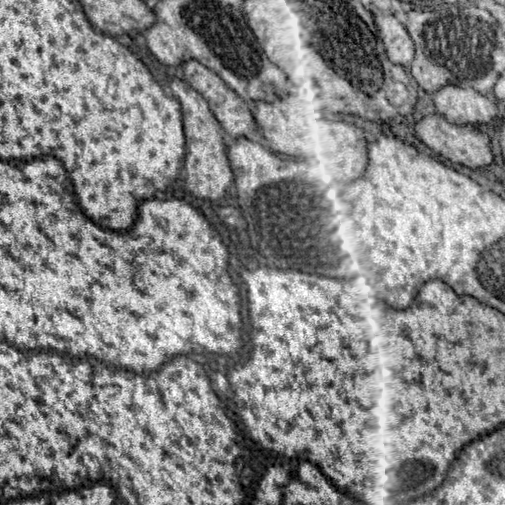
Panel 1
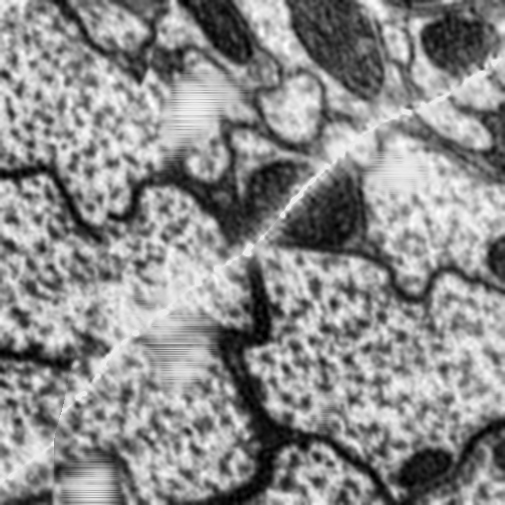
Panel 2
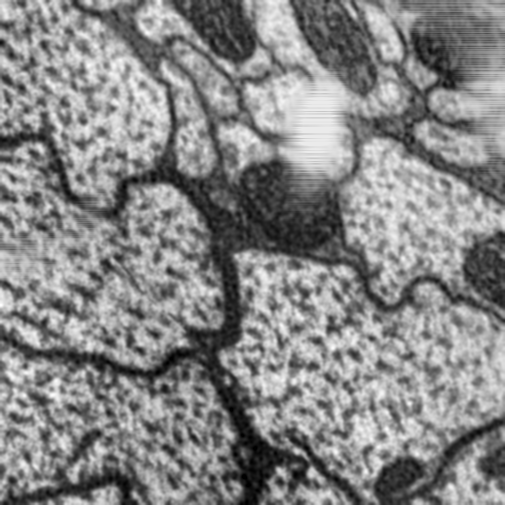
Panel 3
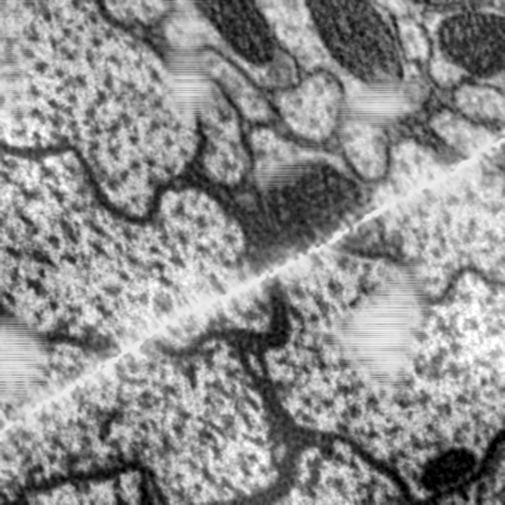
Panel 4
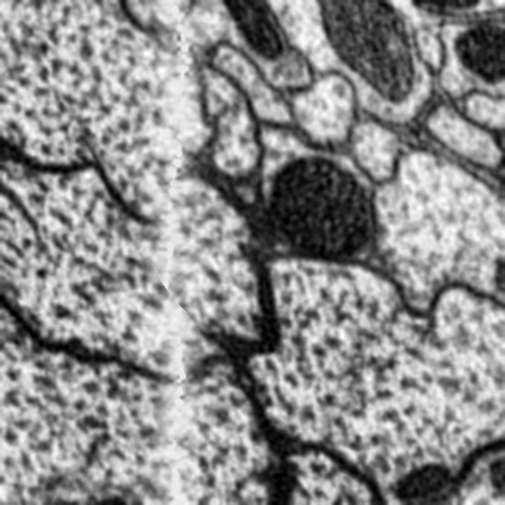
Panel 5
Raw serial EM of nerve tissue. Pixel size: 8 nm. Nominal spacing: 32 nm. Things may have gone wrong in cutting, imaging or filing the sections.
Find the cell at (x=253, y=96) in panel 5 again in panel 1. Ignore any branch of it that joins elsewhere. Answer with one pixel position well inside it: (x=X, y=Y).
(x=235, y=116)

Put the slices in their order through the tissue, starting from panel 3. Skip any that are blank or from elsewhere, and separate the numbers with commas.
3, 1, 4, 2, 5

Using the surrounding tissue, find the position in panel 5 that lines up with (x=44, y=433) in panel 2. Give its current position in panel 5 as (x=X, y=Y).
(x=75, y=425)

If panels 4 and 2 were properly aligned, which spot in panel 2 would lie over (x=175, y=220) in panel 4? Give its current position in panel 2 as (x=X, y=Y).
(x=152, y=217)

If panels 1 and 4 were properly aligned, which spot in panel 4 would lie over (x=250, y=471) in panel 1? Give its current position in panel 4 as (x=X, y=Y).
(x=282, y=448)

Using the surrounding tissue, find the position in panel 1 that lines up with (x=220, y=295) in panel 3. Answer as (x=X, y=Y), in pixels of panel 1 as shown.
(x=231, y=313)

